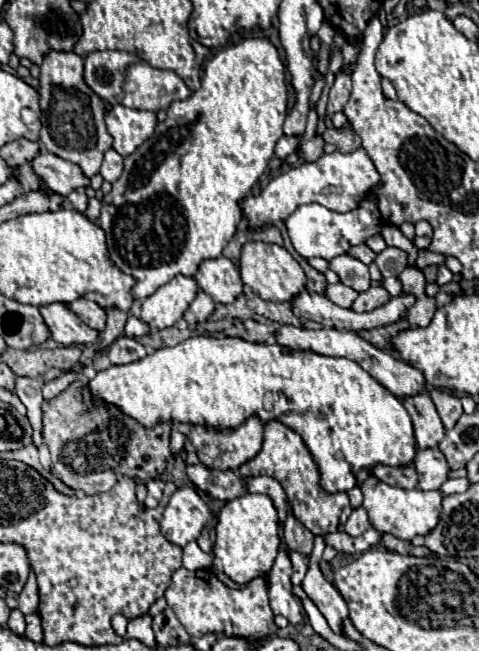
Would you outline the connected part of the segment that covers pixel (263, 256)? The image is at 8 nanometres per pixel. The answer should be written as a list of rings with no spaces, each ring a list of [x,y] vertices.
[[[249,240],[243,244],[239,258],[239,272],[243,284],[247,284],[257,296],[275,302],[287,302],[293,296],[297,296],[305,288],[305,280],[307,280],[303,268],[291,258],[291,254],[283,246],[265,244],[259,240]]]

